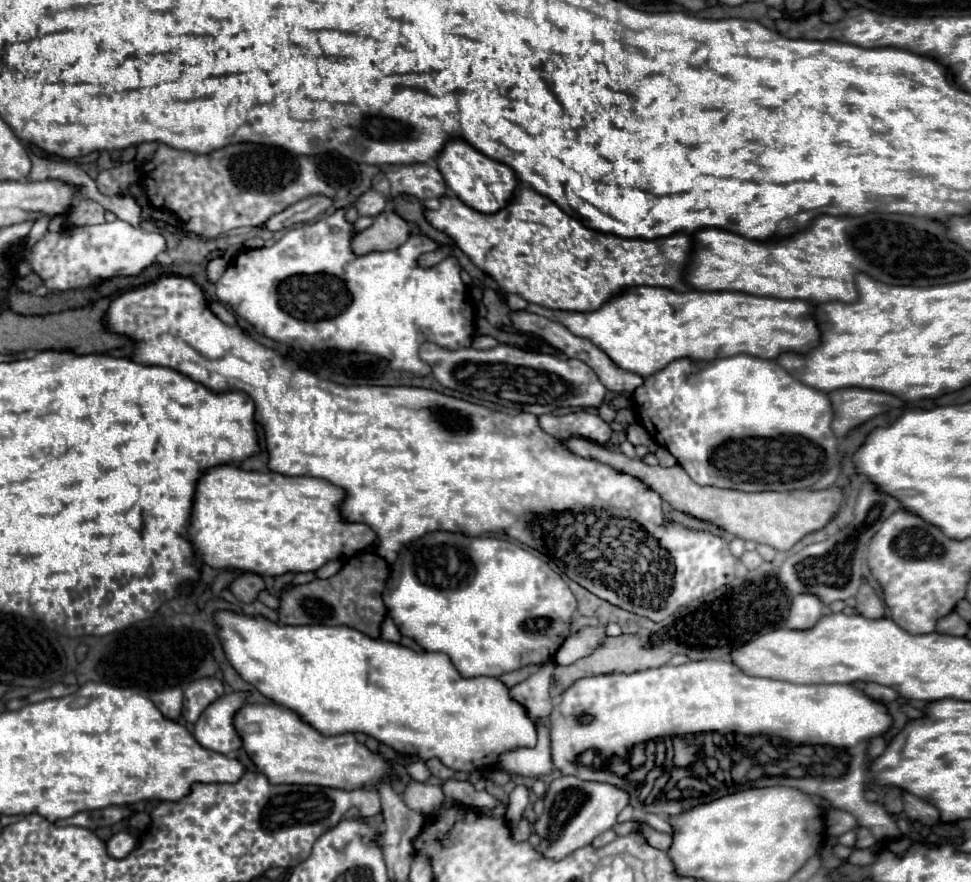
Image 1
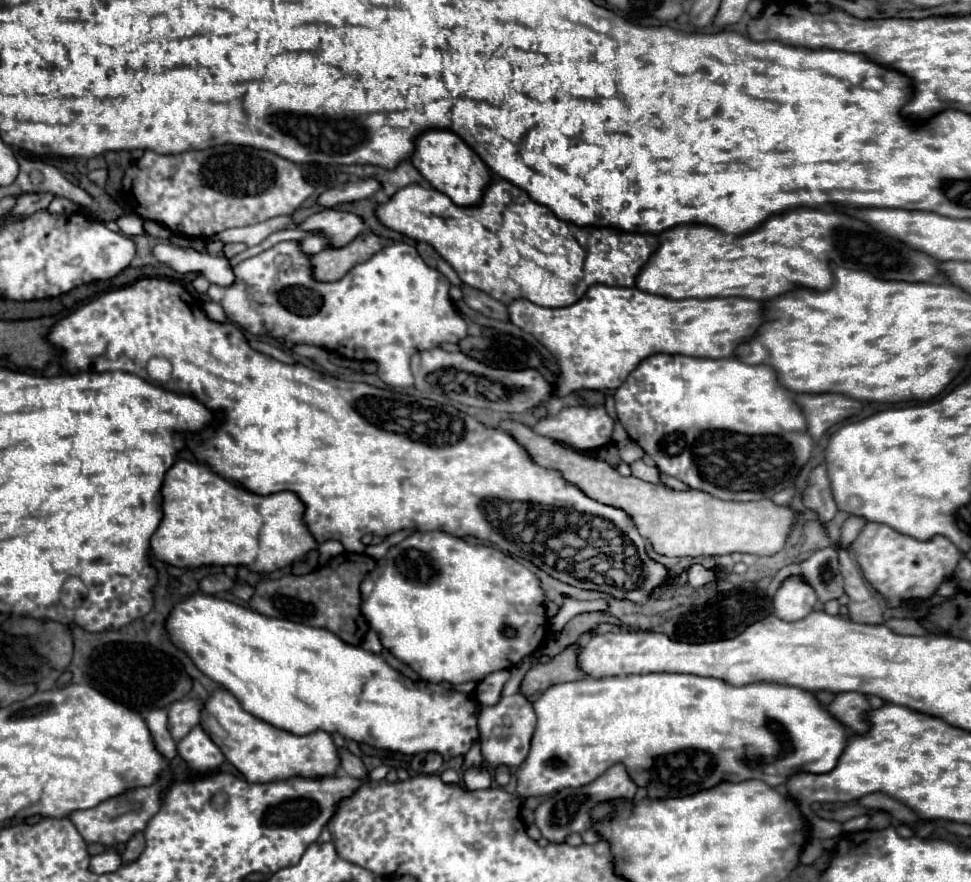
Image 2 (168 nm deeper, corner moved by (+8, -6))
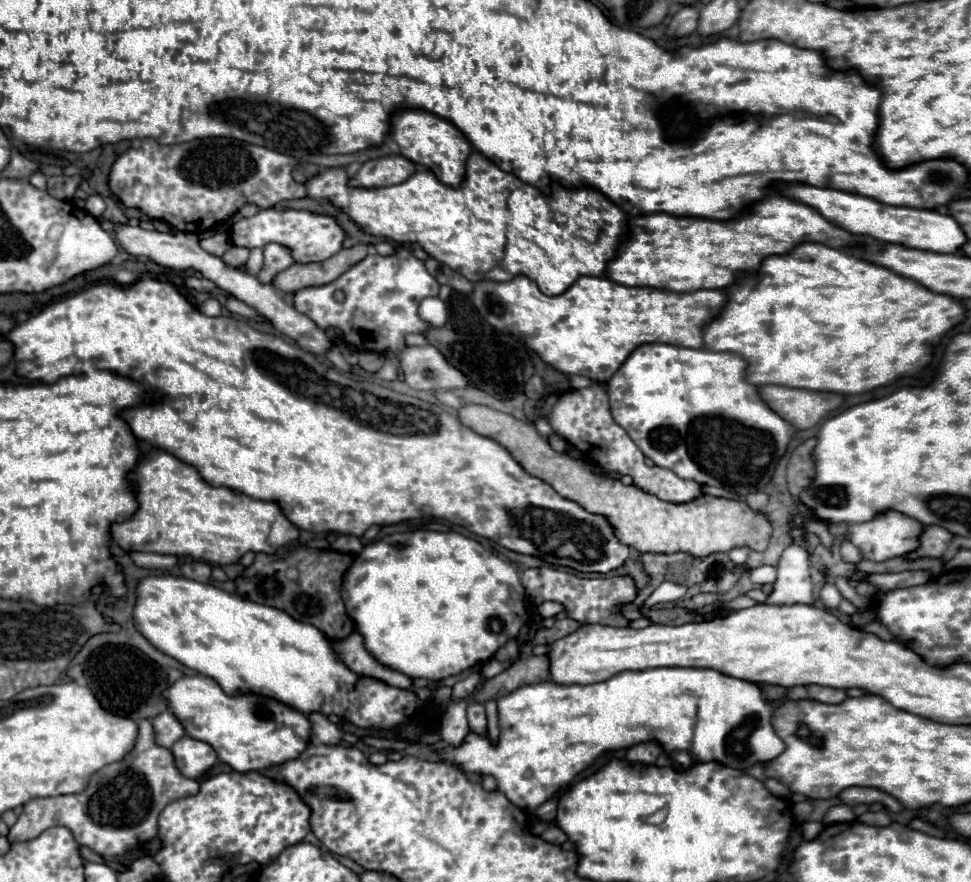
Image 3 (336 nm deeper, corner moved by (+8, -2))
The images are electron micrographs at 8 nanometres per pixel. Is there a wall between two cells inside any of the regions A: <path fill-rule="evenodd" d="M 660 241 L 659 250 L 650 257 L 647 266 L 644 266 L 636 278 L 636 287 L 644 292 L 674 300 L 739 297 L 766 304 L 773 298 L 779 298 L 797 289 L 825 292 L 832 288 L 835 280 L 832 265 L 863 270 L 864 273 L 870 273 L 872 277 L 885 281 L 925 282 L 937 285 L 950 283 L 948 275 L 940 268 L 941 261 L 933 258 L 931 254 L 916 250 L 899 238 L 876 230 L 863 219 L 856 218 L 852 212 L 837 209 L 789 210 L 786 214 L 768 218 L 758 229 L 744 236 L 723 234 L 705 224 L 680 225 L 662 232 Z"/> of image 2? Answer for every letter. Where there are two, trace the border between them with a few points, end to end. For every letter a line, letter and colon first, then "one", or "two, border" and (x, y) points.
A: one

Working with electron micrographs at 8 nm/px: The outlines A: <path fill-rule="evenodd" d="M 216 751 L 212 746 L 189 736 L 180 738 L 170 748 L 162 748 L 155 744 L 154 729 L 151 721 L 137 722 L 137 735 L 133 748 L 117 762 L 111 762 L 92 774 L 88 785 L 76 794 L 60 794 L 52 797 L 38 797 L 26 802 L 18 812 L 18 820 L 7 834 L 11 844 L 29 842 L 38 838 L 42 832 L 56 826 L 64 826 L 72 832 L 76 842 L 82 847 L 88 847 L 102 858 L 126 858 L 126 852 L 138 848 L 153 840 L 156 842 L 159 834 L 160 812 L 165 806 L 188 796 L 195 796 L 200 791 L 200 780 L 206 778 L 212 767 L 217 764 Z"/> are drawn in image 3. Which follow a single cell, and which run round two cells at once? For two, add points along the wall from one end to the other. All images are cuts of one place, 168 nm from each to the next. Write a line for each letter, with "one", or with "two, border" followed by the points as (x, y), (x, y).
A: two, border (169, 748), (175, 767), (188, 778), (199, 781)

